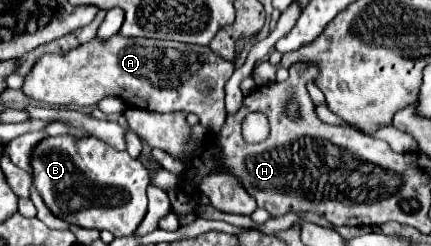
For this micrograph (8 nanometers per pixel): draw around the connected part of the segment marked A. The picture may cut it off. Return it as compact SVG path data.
M120 33L110 39L92 39L66 53L46 53L24 78L22 91L34 101L48 105L96 105L104 97L120 97L126 107L146 111L196 113L208 131L218 131L226 119L224 85L234 73L234 61L224 61L210 47L132 39Z

